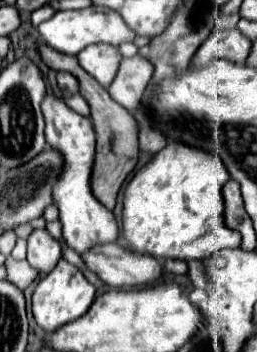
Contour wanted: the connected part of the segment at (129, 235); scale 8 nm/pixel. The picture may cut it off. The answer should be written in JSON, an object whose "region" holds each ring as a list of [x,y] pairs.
{"region":[[[183,142],[167,144],[125,188],[121,236],[133,252],[151,254],[155,258],[207,260],[219,250],[237,248],[241,234],[225,226],[221,190],[227,180],[229,172],[215,154],[185,146]]]}

